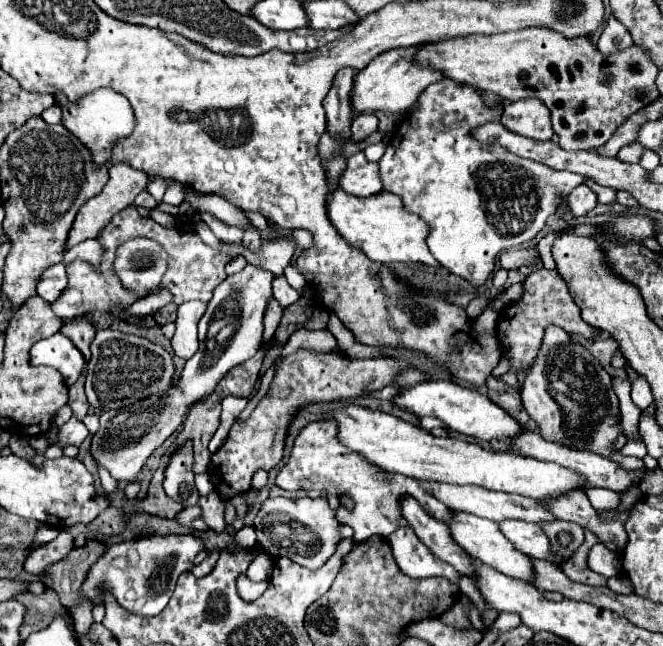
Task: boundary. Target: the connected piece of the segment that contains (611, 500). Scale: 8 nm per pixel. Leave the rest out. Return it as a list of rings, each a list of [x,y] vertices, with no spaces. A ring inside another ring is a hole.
[[[604,488],[588,490],[588,498],[590,498],[590,504],[594,510],[612,512],[612,510],[618,510],[618,506],[620,506],[620,494],[612,494],[610,490],[604,490]]]

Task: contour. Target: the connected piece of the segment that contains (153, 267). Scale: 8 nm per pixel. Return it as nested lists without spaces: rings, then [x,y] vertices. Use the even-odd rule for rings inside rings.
[[[134,238],[116,250],[114,266],[126,288],[136,290],[138,294],[148,294],[158,288],[168,262],[164,250],[160,250],[156,242]]]

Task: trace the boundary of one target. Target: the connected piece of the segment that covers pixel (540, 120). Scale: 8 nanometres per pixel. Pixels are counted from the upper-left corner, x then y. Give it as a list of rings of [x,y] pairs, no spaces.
[[[526,98],[518,102],[510,102],[504,108],[504,114],[500,122],[526,138],[534,140],[550,140],[554,136],[552,122],[550,122],[550,110],[546,104],[538,98]]]

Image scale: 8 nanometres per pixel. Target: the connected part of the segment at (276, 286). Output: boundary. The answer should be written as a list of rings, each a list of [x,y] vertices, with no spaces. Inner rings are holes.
[[[284,276],[273,280],[272,291],[273,297],[279,302],[283,309],[295,303],[300,298],[298,292],[291,286],[288,286],[288,282]]]

